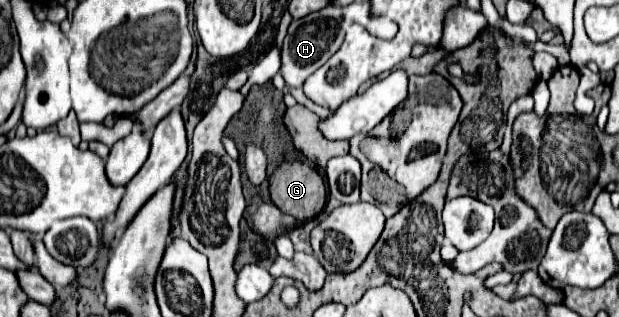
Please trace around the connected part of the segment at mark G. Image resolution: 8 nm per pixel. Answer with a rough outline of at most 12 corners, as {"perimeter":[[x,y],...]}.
{"perimeter":[[300,161],[268,177],[272,203],[298,221],[320,215],[326,185]]}

